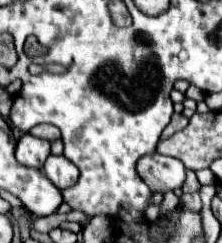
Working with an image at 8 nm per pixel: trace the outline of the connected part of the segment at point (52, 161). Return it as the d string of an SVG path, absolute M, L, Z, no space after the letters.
M51 154L45 160L43 172L59 190L65 190L65 188L73 186L77 182L77 178L79 178L77 166L73 166L65 156L53 156Z

